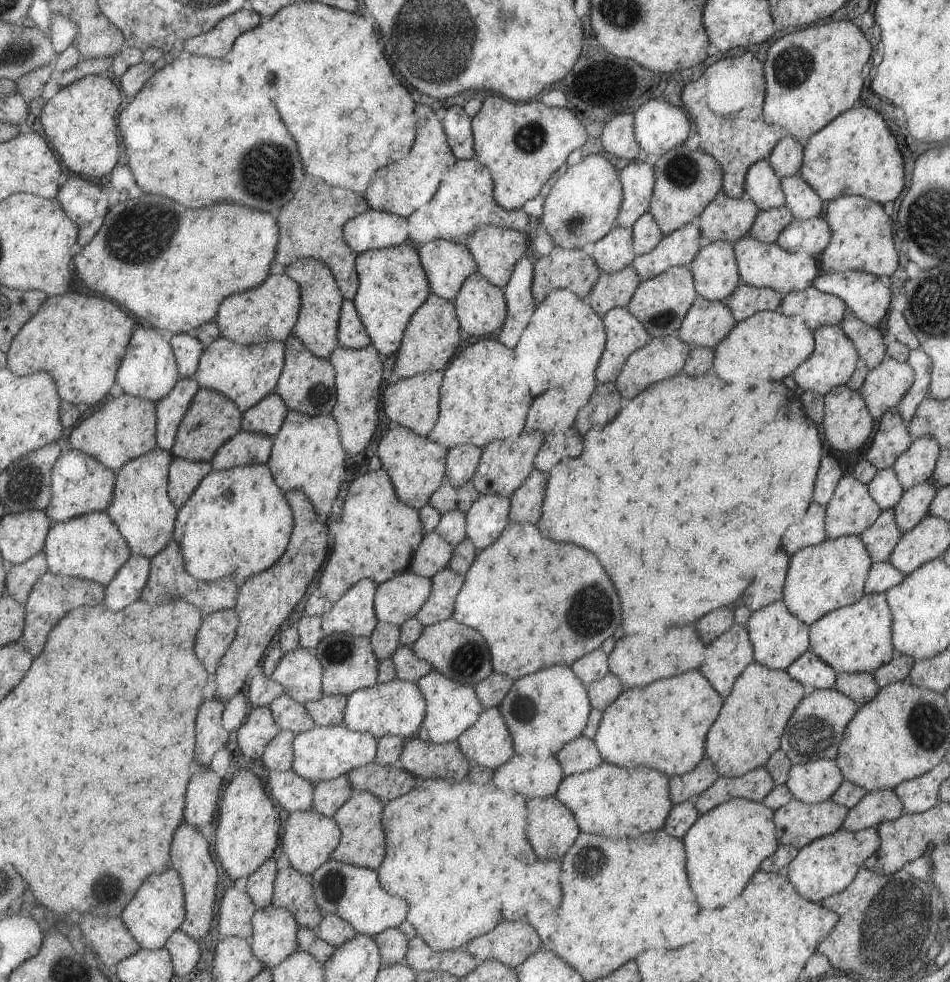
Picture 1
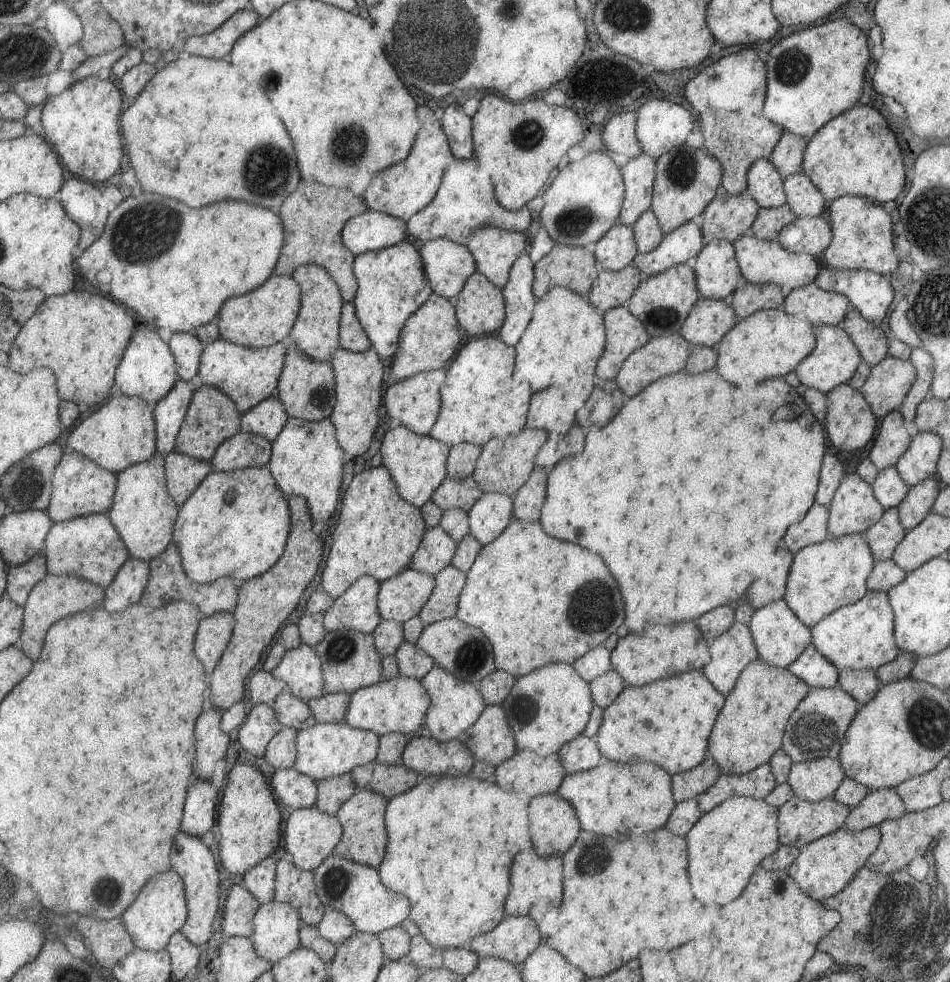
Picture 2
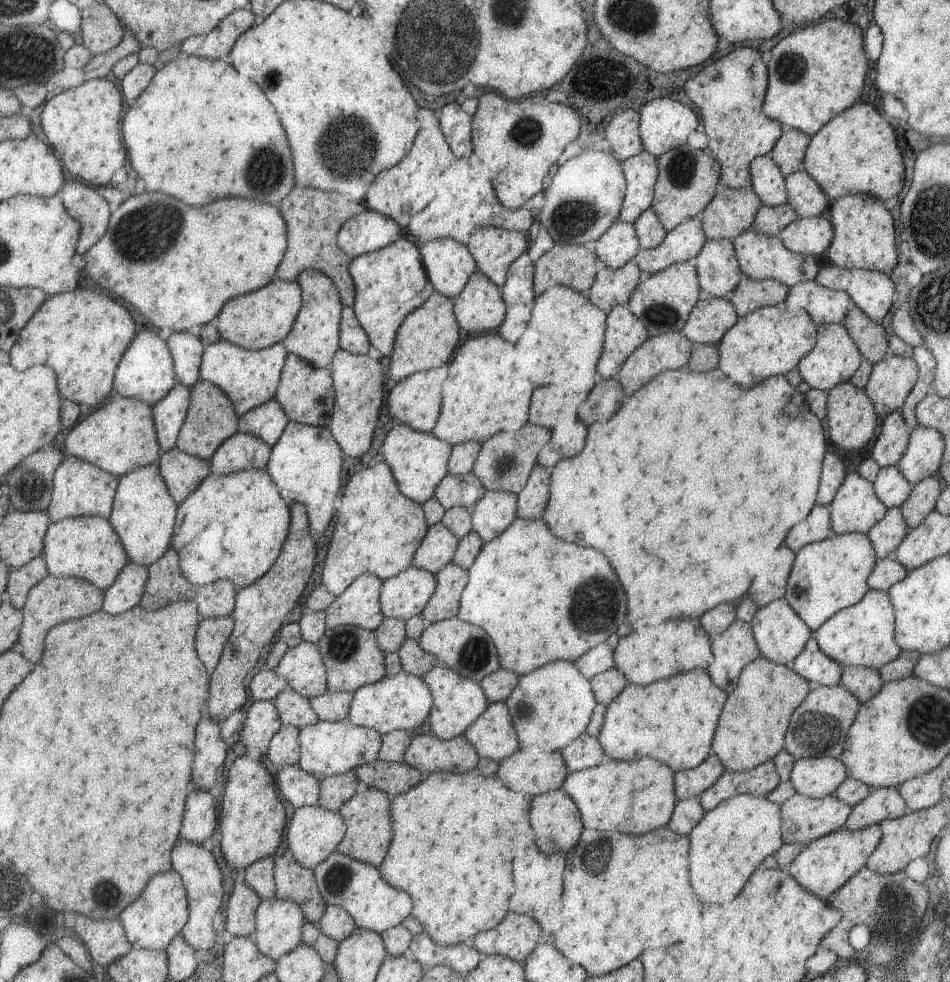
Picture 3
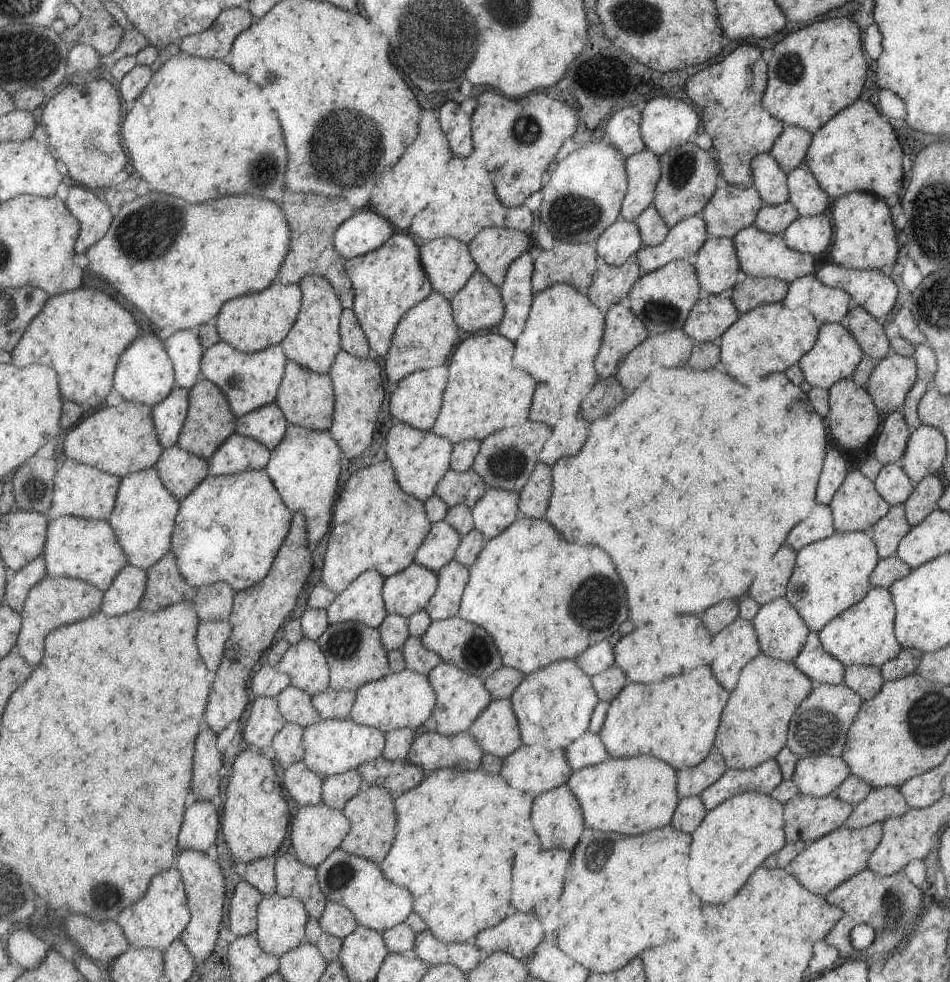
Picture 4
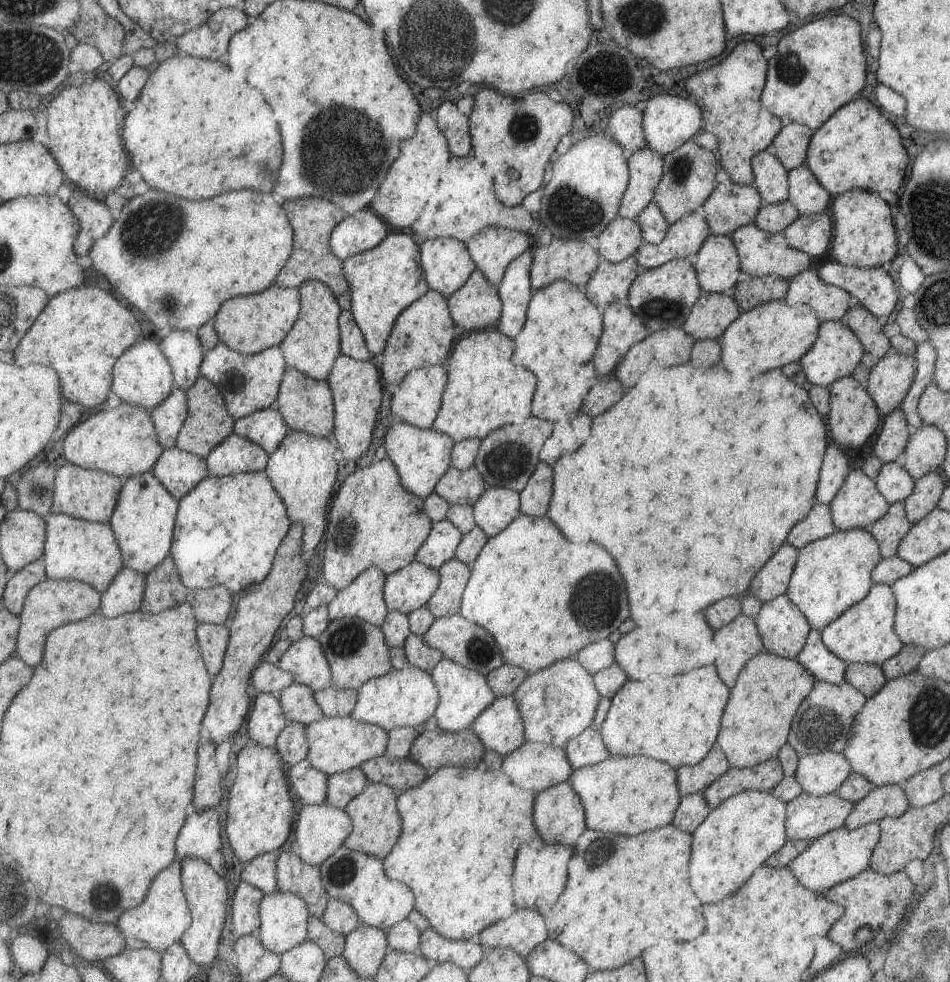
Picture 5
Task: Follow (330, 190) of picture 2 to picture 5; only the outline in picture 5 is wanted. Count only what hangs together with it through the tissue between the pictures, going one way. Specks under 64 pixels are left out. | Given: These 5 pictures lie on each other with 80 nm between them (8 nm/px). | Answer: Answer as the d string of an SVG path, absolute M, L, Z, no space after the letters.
M301 197L285 201L284 210L287 212L288 221L292 225L292 254L285 261L275 284L280 287L295 287L308 280L325 283L336 297L341 310L350 310L349 285L342 271L342 260L332 253L329 239L332 230L347 214L331 201L317 197Z

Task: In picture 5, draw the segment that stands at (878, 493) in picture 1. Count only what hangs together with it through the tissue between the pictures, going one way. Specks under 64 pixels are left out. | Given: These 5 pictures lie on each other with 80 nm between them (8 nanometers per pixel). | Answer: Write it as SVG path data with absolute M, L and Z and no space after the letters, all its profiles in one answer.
M894 462L882 463L874 483L877 492L889 505L904 501L913 492L914 487L914 480L907 471Z

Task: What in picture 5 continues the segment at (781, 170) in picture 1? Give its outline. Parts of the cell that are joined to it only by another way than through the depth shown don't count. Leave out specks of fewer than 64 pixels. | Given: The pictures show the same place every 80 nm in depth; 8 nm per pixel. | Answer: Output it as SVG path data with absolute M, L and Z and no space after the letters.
M785 122L772 140L770 150L788 171L806 162L806 150L813 131L806 126Z

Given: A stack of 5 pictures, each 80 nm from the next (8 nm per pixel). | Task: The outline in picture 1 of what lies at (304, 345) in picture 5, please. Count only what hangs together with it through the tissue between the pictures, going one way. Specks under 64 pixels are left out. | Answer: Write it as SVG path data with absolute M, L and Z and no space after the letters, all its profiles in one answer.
M303 258L285 266L284 274L299 284L300 288L300 313L292 336L299 339L317 358L328 359L339 345L340 307L344 302L335 276L324 263L313 258Z

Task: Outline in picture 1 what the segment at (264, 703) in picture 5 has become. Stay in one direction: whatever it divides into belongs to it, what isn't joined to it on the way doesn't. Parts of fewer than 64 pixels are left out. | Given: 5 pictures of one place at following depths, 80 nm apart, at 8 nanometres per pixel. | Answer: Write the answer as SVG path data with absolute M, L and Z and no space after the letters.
M251 707L246 724L237 733L239 752L248 760L262 759L269 742L277 737L280 730L271 707Z

